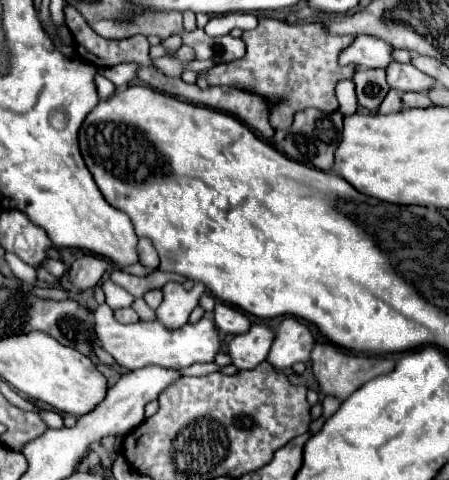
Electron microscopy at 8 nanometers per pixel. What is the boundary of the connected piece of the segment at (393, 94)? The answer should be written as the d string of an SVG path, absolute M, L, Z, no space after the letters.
M391 90L389 96L383 100L379 112L381 114L391 114L391 112L401 112L403 104L401 104L401 92L399 90Z

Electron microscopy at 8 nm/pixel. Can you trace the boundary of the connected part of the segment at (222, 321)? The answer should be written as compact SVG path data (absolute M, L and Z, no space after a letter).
M217 302L217 304L215 304L213 314L215 314L215 326L217 326L223 334L233 334L233 336L237 336L237 334L245 334L245 332L251 328L249 318L247 318L241 310L237 310L237 308L233 308L233 306L227 306L227 304L223 304L223 302Z

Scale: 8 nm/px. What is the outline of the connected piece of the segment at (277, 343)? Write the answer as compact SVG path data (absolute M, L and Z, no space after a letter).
M287 316L275 330L267 362L277 370L287 370L295 362L307 362L313 342L315 338L311 328L305 322Z

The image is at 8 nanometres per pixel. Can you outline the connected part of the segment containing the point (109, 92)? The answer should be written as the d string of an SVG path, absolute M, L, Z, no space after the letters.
M101 72L95 76L95 84L97 84L97 92L99 92L99 98L101 100L107 100L113 96L115 92L115 84L111 80L107 80Z

